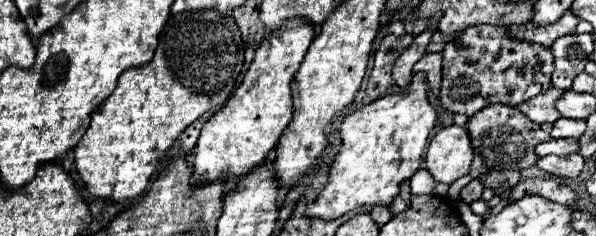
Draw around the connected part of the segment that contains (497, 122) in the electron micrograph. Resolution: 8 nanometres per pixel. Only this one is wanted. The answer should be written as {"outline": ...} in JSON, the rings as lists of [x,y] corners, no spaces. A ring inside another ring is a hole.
{"outline":[[[492,104],[484,110],[476,112],[466,122],[466,132],[472,140],[474,148],[474,162],[470,170],[470,178],[478,178],[480,174],[488,174],[494,170],[524,170],[538,162],[538,156],[534,154],[536,144],[550,140],[550,136],[536,124],[524,118],[522,112],[516,108],[508,108],[504,104]]]}

